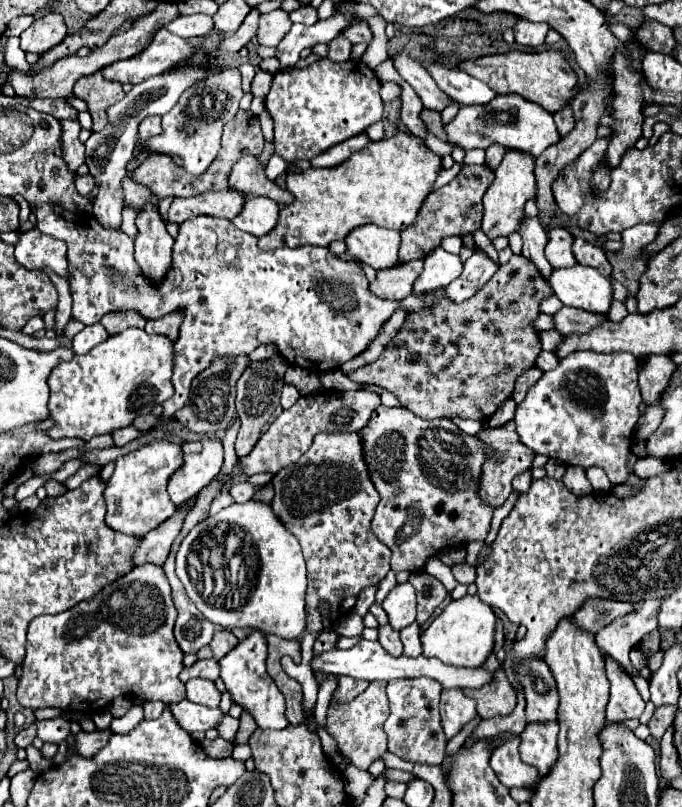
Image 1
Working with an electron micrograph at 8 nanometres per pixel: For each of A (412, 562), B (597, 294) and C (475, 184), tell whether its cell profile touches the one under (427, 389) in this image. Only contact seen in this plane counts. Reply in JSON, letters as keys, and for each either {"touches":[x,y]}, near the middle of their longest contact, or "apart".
{"A":{"touches":[423,417]},"B":{"touches":[550,286]},"C":"apart"}

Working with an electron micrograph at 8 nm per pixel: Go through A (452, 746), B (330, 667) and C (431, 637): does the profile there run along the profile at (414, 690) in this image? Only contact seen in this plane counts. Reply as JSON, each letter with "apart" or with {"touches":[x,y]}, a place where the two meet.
{"A":{"touches":[445,746]},"B":{"touches":[419,677]},"C":"apart"}

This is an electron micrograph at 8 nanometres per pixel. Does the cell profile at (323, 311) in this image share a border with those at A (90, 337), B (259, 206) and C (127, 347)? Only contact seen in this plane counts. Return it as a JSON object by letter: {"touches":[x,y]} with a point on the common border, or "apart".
{"A":{"touches":[91,324]},"B":{"touches":[242,230]},"C":{"touches":[172,374]}}

